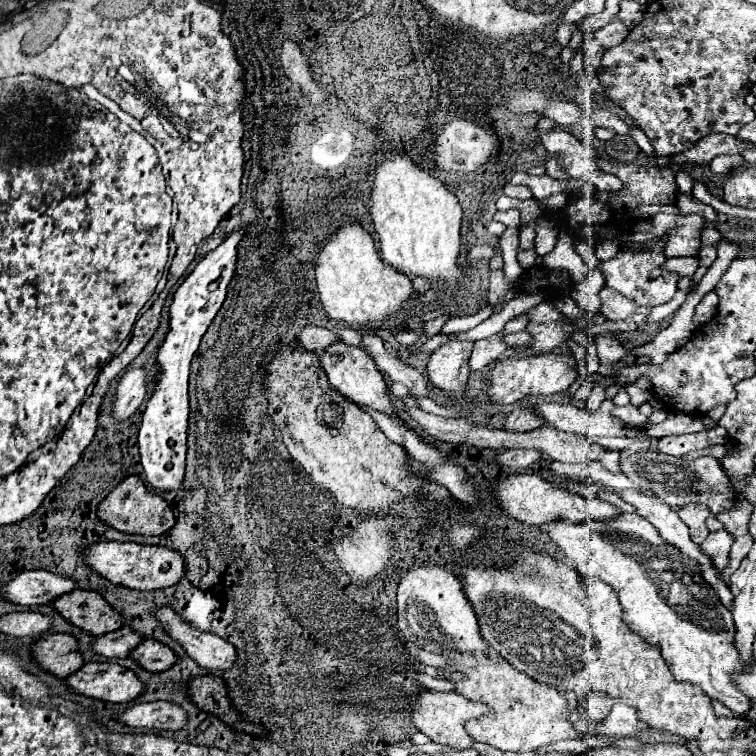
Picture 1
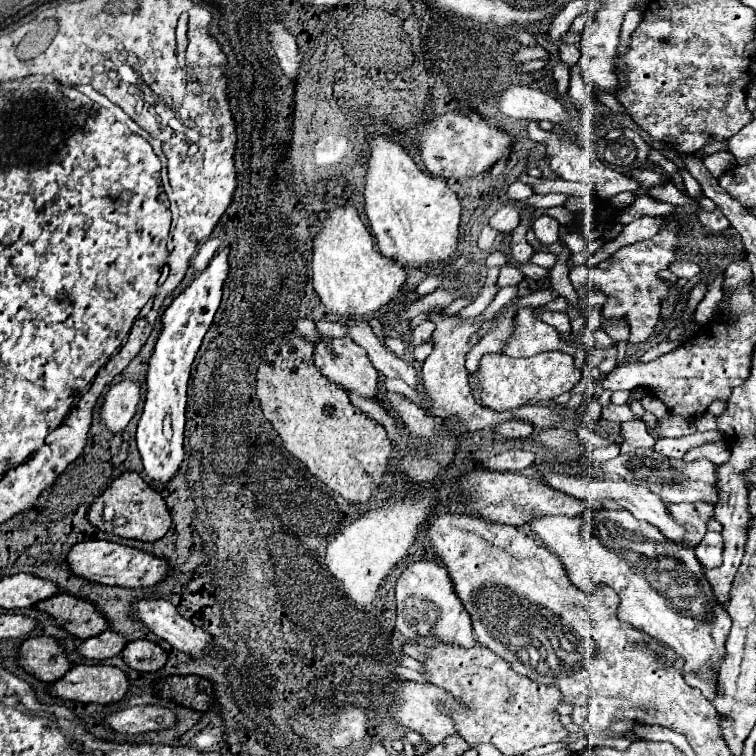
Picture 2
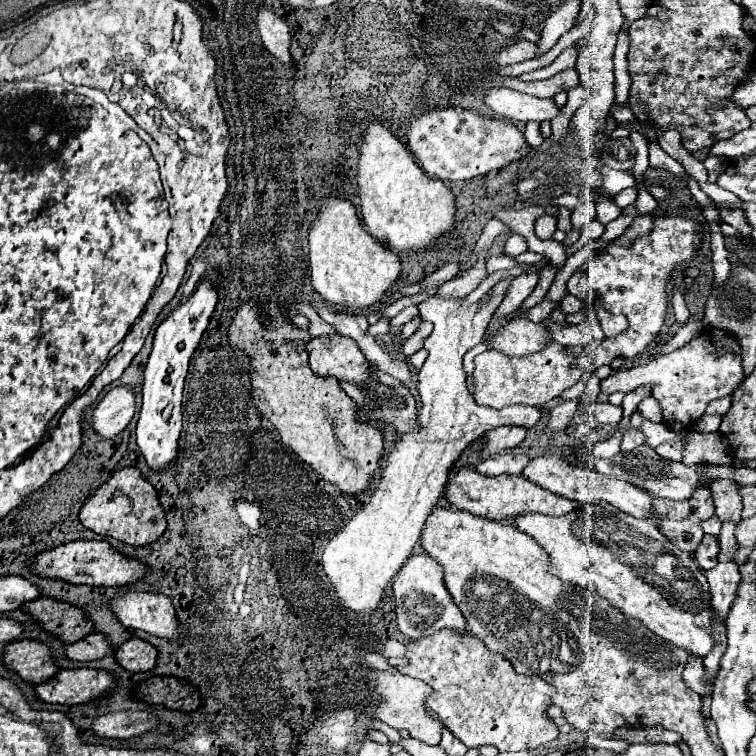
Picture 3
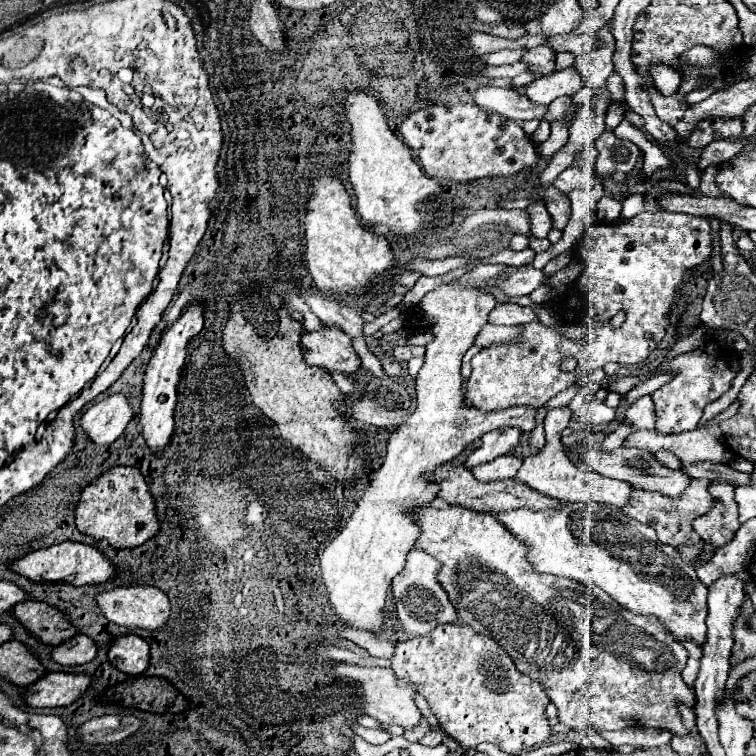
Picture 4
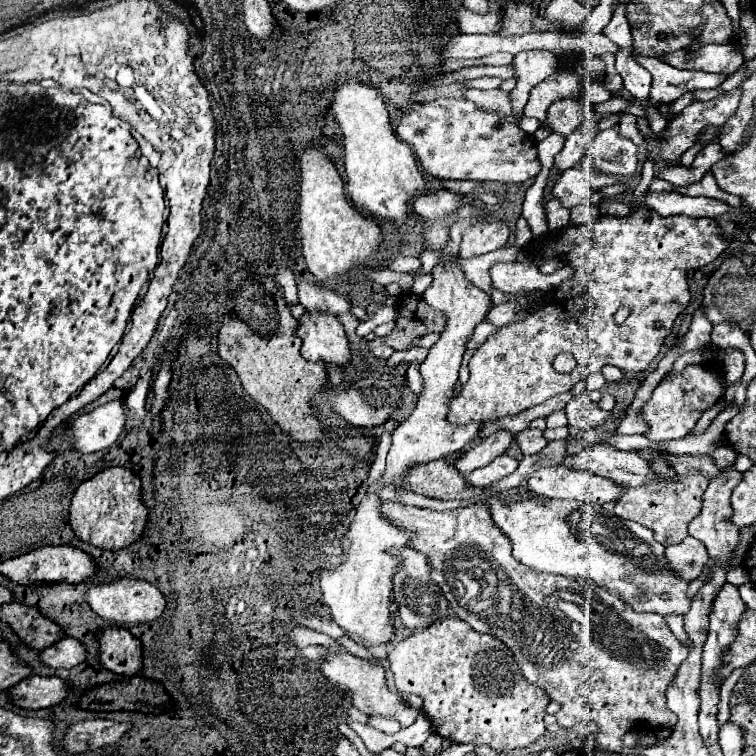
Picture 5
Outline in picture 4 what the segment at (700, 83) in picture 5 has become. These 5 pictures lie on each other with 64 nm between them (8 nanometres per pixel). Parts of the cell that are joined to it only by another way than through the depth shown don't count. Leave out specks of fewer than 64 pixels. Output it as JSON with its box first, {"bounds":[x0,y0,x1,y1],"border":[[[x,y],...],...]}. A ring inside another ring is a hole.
{"bounds":[650,62,682,96],"border":[[[652,62],[650,64],[650,72],[654,76],[654,88],[662,96],[672,96],[672,94],[676,94],[680,90],[680,86],[682,86],[682,74],[674,66]]]}

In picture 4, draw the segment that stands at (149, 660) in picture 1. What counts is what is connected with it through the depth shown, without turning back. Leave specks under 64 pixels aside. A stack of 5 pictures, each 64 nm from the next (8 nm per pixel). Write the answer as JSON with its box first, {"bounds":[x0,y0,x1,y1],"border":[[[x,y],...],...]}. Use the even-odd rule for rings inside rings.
{"bounds":[108,634,148,674],"border":[[[124,634],[112,640],[108,662],[124,674],[142,674],[148,668],[148,644],[136,634]]]}

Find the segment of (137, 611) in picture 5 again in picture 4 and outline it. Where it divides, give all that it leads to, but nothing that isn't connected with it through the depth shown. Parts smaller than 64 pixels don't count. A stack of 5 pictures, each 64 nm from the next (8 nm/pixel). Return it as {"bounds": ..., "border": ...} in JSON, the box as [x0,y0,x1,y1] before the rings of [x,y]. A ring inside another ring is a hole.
{"bounds":[96,586,170,630],"border":[[[118,586],[96,596],[98,610],[114,624],[156,630],[170,616],[168,596],[154,586]]]}

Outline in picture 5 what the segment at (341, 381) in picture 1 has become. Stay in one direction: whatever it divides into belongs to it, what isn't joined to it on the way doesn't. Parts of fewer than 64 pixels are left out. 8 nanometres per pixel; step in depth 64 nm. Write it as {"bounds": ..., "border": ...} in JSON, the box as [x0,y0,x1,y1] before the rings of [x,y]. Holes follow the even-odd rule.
{"bounds":[296,310,350,364],"border":[[[320,310],[306,312],[298,320],[296,336],[302,338],[302,356],[310,362],[324,360],[346,364],[350,360],[350,346],[344,328],[336,316]]]}

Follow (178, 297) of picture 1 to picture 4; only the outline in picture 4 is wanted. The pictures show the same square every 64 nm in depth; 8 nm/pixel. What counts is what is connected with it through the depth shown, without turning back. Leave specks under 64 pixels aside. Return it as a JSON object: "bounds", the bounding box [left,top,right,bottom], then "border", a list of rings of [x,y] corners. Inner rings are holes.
{"bounds":[142,302,204,454],"border":[[[194,302],[192,306],[186,308],[186,312],[162,332],[160,338],[160,346],[156,348],[148,370],[146,370],[146,378],[144,378],[144,398],[142,398],[142,436],[148,444],[148,448],[158,454],[162,448],[168,446],[172,434],[174,434],[174,404],[176,404],[176,386],[180,382],[180,370],[184,366],[186,360],[186,344],[190,338],[194,338],[196,334],[200,334],[202,326],[204,326],[204,304]]]}

